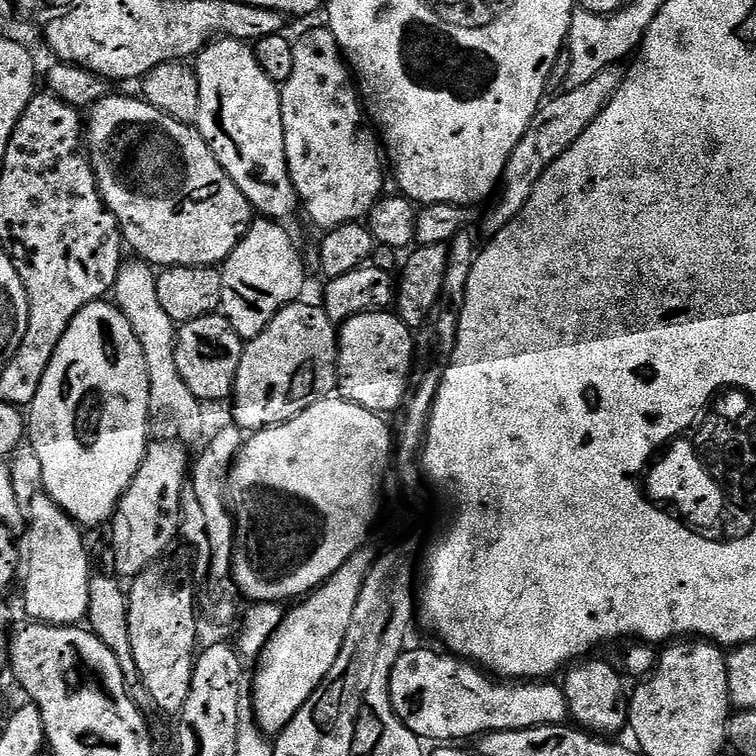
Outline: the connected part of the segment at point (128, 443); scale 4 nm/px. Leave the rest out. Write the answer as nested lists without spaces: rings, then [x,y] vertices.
[[[107,299],[87,304],[62,334],[26,416],[27,439],[42,462],[43,491],[78,525],[88,529],[111,521],[144,461],[150,443],[148,411],[153,408],[146,354],[126,314]]]

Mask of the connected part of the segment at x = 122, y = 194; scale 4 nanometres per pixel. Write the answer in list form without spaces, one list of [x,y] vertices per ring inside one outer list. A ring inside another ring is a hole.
[[[109,94],[102,97],[98,103],[92,105],[86,116],[86,148],[90,153],[92,168],[96,172],[96,181],[100,186],[100,193],[108,208],[118,218],[120,223],[120,231],[124,234],[124,243],[129,249],[132,248],[140,260],[147,262],[152,266],[158,266],[161,269],[172,268],[178,266],[220,266],[223,265],[224,259],[232,253],[234,246],[238,246],[238,242],[248,232],[249,226],[254,219],[254,209],[252,203],[242,194],[242,190],[238,190],[238,186],[234,186],[234,182],[226,174],[226,170],[222,170],[222,166],[218,162],[218,158],[214,158],[214,154],[210,150],[210,146],[206,146],[206,142],[200,137],[199,132],[191,123],[183,120],[176,120],[172,116],[168,116],[162,110],[158,110],[152,104],[143,98],[135,100],[132,96],[115,96]]]

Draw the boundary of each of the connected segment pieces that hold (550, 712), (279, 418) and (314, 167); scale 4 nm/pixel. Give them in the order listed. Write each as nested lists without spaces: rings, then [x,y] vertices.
[[[411,648],[401,652],[388,693],[400,721],[421,741],[468,742],[464,740],[479,738],[485,732],[526,730],[569,719],[568,703],[559,683],[493,682],[471,662],[451,654],[439,656],[432,648]]]
[[[297,302],[289,304],[288,307],[278,313],[273,320],[262,330],[262,334],[258,334],[253,340],[247,341],[242,354],[242,362],[238,362],[238,374],[234,378],[234,386],[232,387],[232,395],[230,397],[230,405],[232,404],[232,420],[231,423],[239,428],[245,434],[260,432],[263,428],[273,428],[279,424],[285,424],[290,418],[294,418],[298,414],[302,414],[302,410],[306,410],[310,406],[314,406],[314,402],[331,397],[338,388],[338,377],[336,374],[336,354],[338,351],[338,328],[333,324],[330,317],[324,313],[323,307],[312,304],[304,304],[305,302]]]
[[[327,26],[312,28],[309,32],[302,33],[300,37],[295,37],[292,49],[294,50],[294,70],[290,70],[290,78],[280,88],[280,101],[282,102],[282,130],[286,134],[286,158],[288,159],[288,169],[290,170],[290,178],[296,187],[296,194],[300,198],[303,211],[308,211],[309,218],[320,227],[320,230],[337,228],[343,224],[355,224],[363,221],[365,217],[367,217],[368,211],[376,204],[376,201],[381,199],[386,169],[384,169],[383,162],[380,161],[380,152],[382,156],[381,141],[378,139],[377,133],[373,131],[369,121],[366,119],[366,112],[362,107],[362,100],[358,95],[358,88],[354,83],[353,73],[350,71],[349,65],[346,63],[341,53],[338,42],[334,38],[334,34]]]

